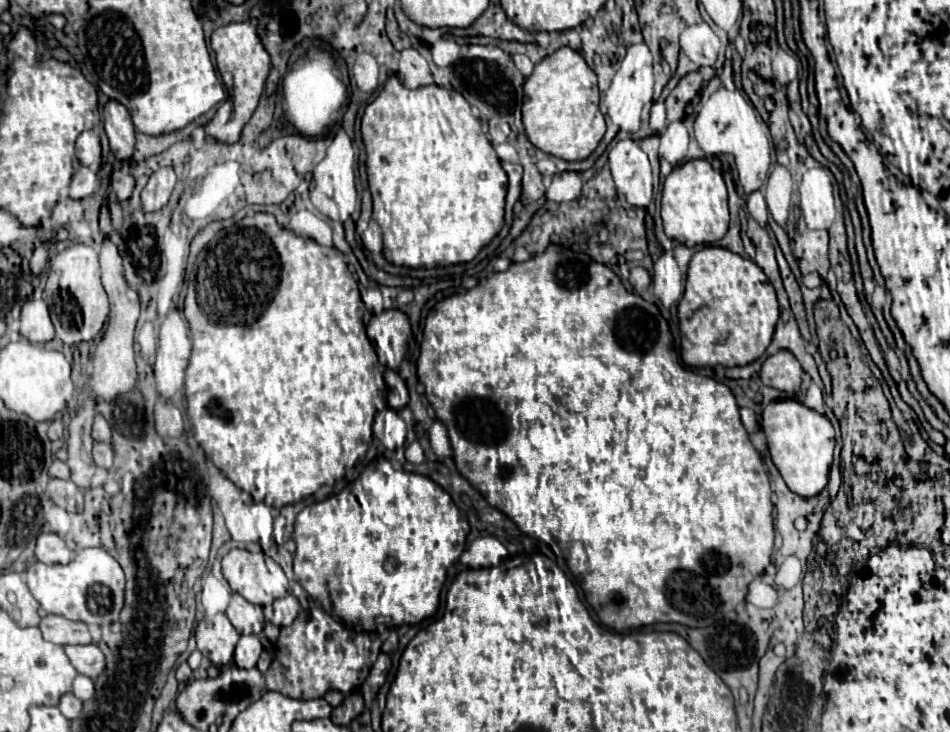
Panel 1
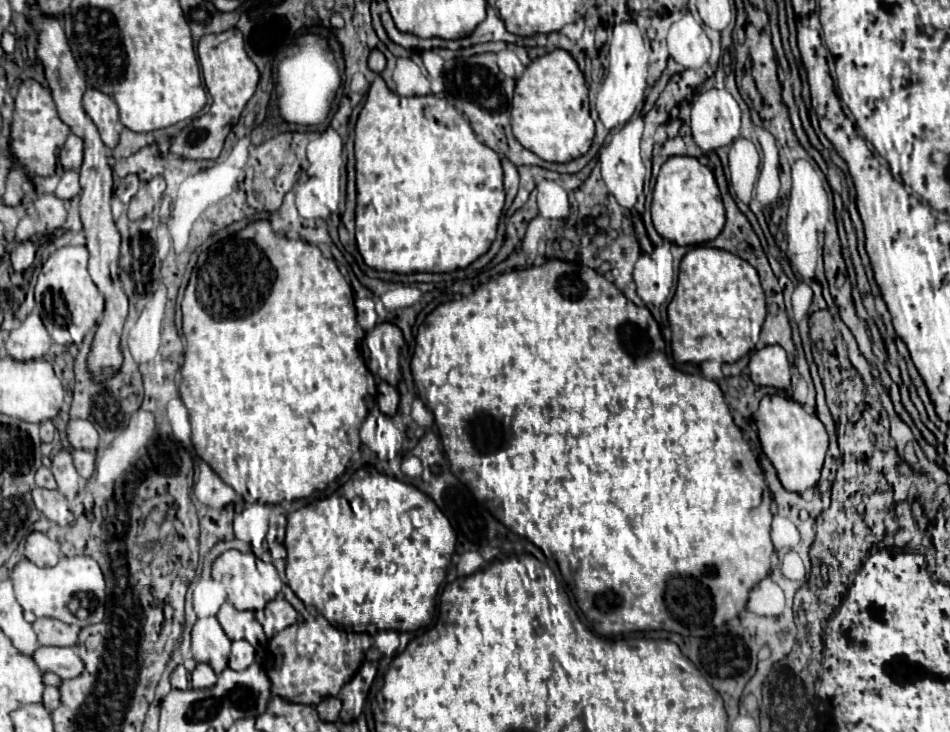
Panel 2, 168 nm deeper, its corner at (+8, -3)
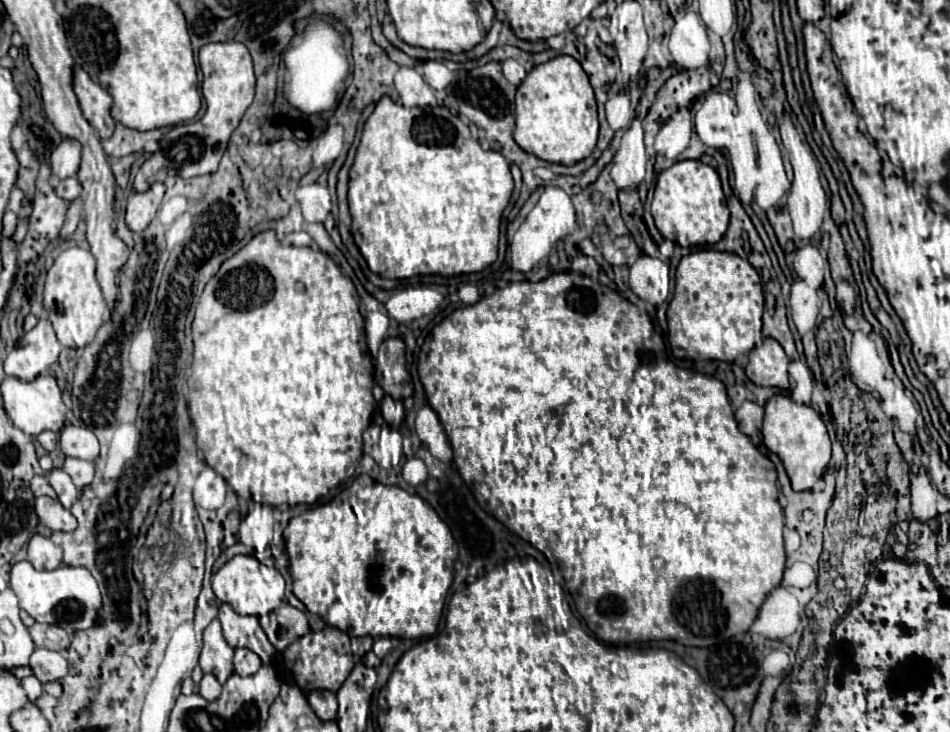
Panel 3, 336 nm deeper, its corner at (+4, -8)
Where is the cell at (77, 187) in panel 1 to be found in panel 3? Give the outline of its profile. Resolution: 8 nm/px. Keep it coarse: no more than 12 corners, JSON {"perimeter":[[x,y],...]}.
{"perimeter":[[76,177],[62,179],[56,195],[66,201],[82,193]]}

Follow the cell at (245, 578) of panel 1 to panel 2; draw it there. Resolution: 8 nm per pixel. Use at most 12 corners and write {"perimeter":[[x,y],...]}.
{"perimeter":[[226,550],[212,566],[238,610],[258,612],[282,593],[272,564]]}

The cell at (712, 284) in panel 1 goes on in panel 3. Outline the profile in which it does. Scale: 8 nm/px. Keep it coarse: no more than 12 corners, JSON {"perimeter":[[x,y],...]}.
{"perimeter":[[736,253],[676,267],[668,343],[734,361],[762,339],[764,295]]}

